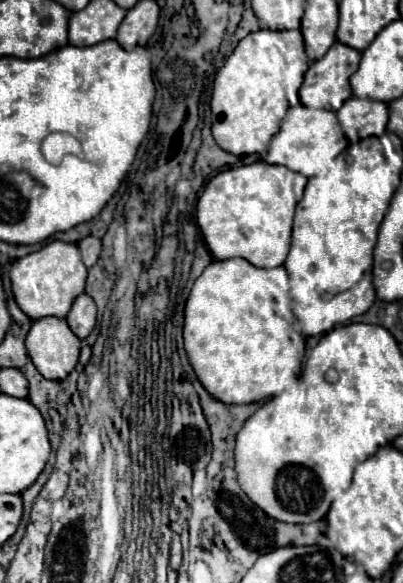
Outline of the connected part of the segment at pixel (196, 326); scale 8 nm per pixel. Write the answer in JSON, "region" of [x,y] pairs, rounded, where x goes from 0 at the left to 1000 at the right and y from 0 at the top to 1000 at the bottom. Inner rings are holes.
{"region":[[[608,444],[529,448],[469,503],[457,540],[457,597],[499,660],[533,684],[558,693],[633,691],[692,678],[732,647],[742,647],[764,578],[752,576],[737,561],[705,451],[682,460],[643,461]]]}

